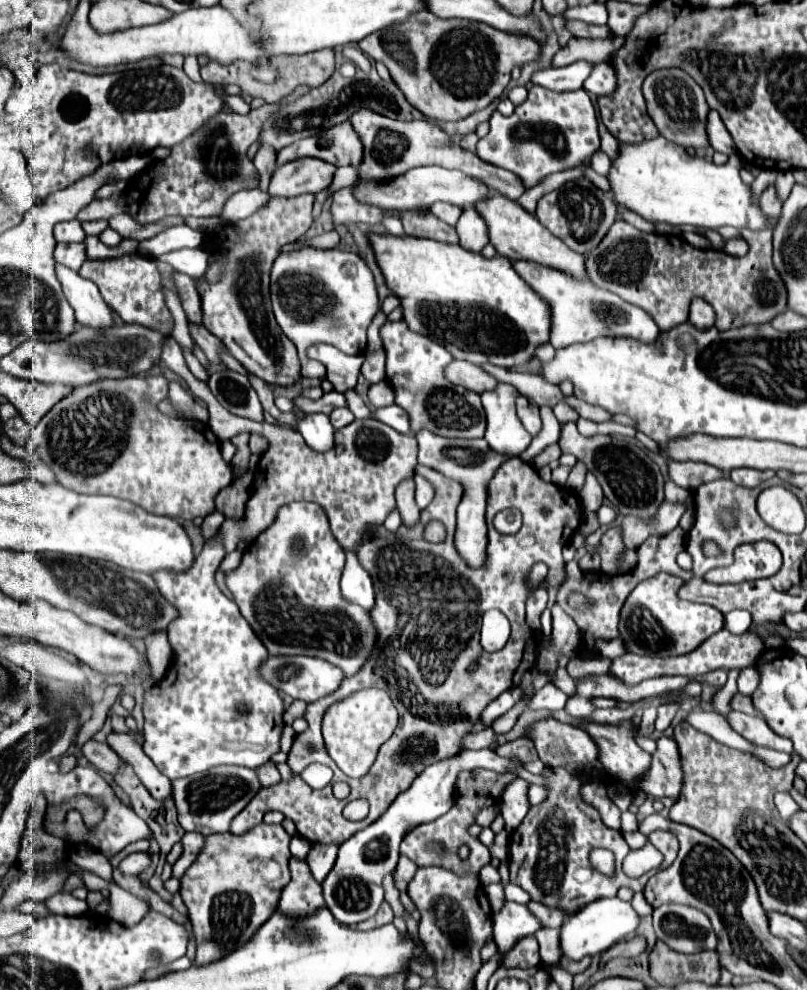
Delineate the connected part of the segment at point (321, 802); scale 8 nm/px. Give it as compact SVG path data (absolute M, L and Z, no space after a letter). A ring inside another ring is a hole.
M519 457L507 459L505 463L501 463L495 471L495 475L491 477L491 491L487 497L487 525L489 525L489 545L487 545L487 563L483 569L469 569L465 567L465 561L461 561L459 553L453 547L453 533L455 533L455 511L457 505L461 503L463 497L463 485L455 479L449 479L445 475L441 475L439 471L433 471L429 467L417 465L417 473L423 475L425 479L429 479L429 483L435 489L435 497L433 501L427 505L427 509L421 511L421 521L417 527L399 527L397 533L389 533L385 527L377 529L375 533L371 533L369 537L365 537L365 541L361 543L361 549L357 551L357 557L361 561L361 565L371 573L373 577L373 585L375 585L375 595L377 595L377 605L373 607L373 621L377 621L377 629L381 629L381 645L377 645L377 653L373 653L373 661L369 661L369 665L365 665L365 669L361 669L361 673L369 673L367 675L367 687L379 687L385 689L397 711L399 711L399 725L395 729L395 733L391 735L391 739L387 743L381 745L377 759L371 767L371 775L367 775L363 781L359 779L357 783L349 783L351 785L351 793L347 799L335 799L333 795L333 783L337 781L349 781L345 775L341 775L341 771L337 769L337 765L331 761L331 757L325 753L323 743L321 743L321 721L325 711L337 703L343 697L343 687L341 691L323 697L321 701L313 701L307 707L305 719L309 723L307 731L299 733L293 741L293 747L289 751L289 767L293 769L293 779L289 783L277 783L273 787L263 787L261 793L257 793L257 797L253 797L253 801L231 821L231 833L233 835L241 835L245 831L249 831L251 827L259 825L263 821L263 815L267 811L281 811L285 817L293 819L297 825L299 835L303 835L309 843L325 843L325 845L341 845L343 841L347 841L353 833L357 833L359 829L367 827L369 823L373 823L377 819L377 815L381 815L389 803L403 793L405 789L409 789L409 785L413 783L413 779L417 777L415 769L425 769L431 763L449 759L459 755L461 751L465 751L463 747L463 739L465 735L471 733L473 725L479 723L481 713L485 711L485 707L495 701L503 691L515 689L519 687L523 675L535 667L535 659L537 659L537 647L535 647L535 639L533 639L533 661L525 661L525 651L527 645L531 641L531 629L525 623L525 601L527 595L533 589L525 587L525 575L531 569L533 563L537 561L545 561L549 567L549 575L543 581L547 587L551 587L553 583L559 583L563 579L563 557L561 557L561 549L565 547L565 543L569 541L569 537L563 537L563 529L569 523L569 519L573 521L571 527L575 527L579 523L581 517L581 505L579 505L579 497L567 489L557 487L555 483L545 483L537 471L529 465L519 461ZM515 507L523 513L523 527L519 529L519 533L515 535L501 535L495 527L493 527L493 517L501 511L501 509L509 509ZM433 519L441 519L441 523L447 529L447 539L441 543L429 543L423 539L423 531L425 525ZM487 609L499 609L505 613L505 617L511 623L511 637L507 641L507 645L501 651L495 653L487 653L485 649L481 649L479 645L479 629L481 629L481 615ZM409 649L425 649L425 655L431 653L431 667L425 667L425 679L421 673L419 663L415 661L415 657L411 655ZM401 697L415 697L415 713L401 701ZM311 763L323 763L327 767L333 769L333 779L327 787L323 789L311 789L303 779L301 779L301 771L311 765ZM353 799L367 799L371 805L369 815L363 821L347 821L343 817L343 807L353 801Z

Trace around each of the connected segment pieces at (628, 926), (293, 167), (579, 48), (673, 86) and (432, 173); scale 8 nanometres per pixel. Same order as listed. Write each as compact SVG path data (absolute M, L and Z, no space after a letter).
M619 897L597 899L597 901L589 903L589 905L585 905L585 909L575 913L567 923L561 925L561 949L563 949L563 955L577 961L577 959L583 959L585 955L603 953L609 947L617 945L619 941L631 937L637 931L639 921L641 921L641 915L633 909L631 901L623 901Z
M301 159L277 169L269 183L271 195L291 197L301 193L319 193L331 185L335 167L321 159Z
M573 37L551 61L551 67L565 67L573 61L587 59L593 63L609 63L613 53L617 53L625 45L625 37L613 37L613 41L601 39L577 39Z
M677 67L657 69L647 75L643 83L643 95L647 101L647 113L665 139L685 149L687 147L709 147L709 143L705 141L705 113L709 111L709 107L707 107L701 87L693 81L689 73Z
M415 167L397 181L385 185L359 185L357 199L369 201L373 205L381 205L383 209L413 209L419 205L433 205L437 201L445 201L457 207L471 207L479 201L491 197L491 189L473 175L467 175L459 169L445 169L445 167Z

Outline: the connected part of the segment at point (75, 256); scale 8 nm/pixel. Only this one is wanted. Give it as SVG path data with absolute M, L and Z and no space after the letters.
M57 243L53 257L55 257L55 263L65 265L71 271L79 271L83 261L87 259L83 243Z

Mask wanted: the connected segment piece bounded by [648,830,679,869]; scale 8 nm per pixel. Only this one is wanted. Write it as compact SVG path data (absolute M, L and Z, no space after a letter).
M656 830L648 836L648 840L663 853L665 861L661 863L659 869L667 869L675 857L677 857L677 851L679 851L679 841L677 837L670 831Z

